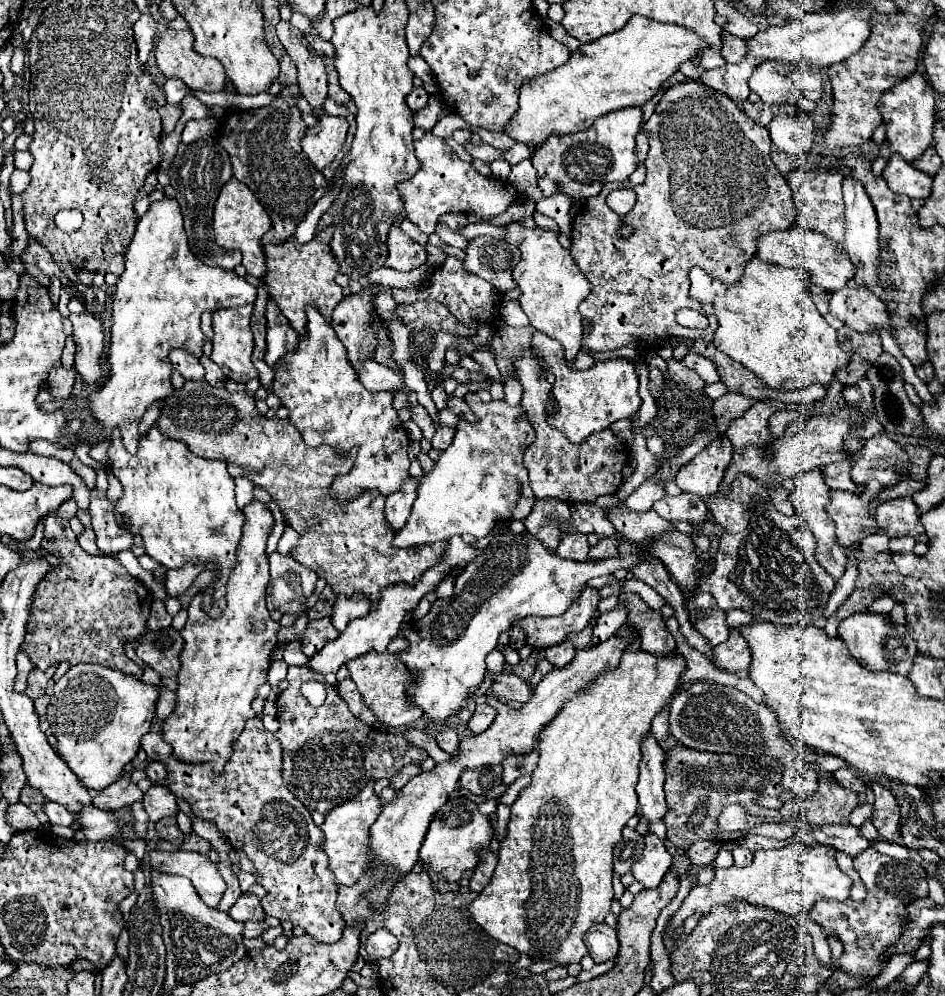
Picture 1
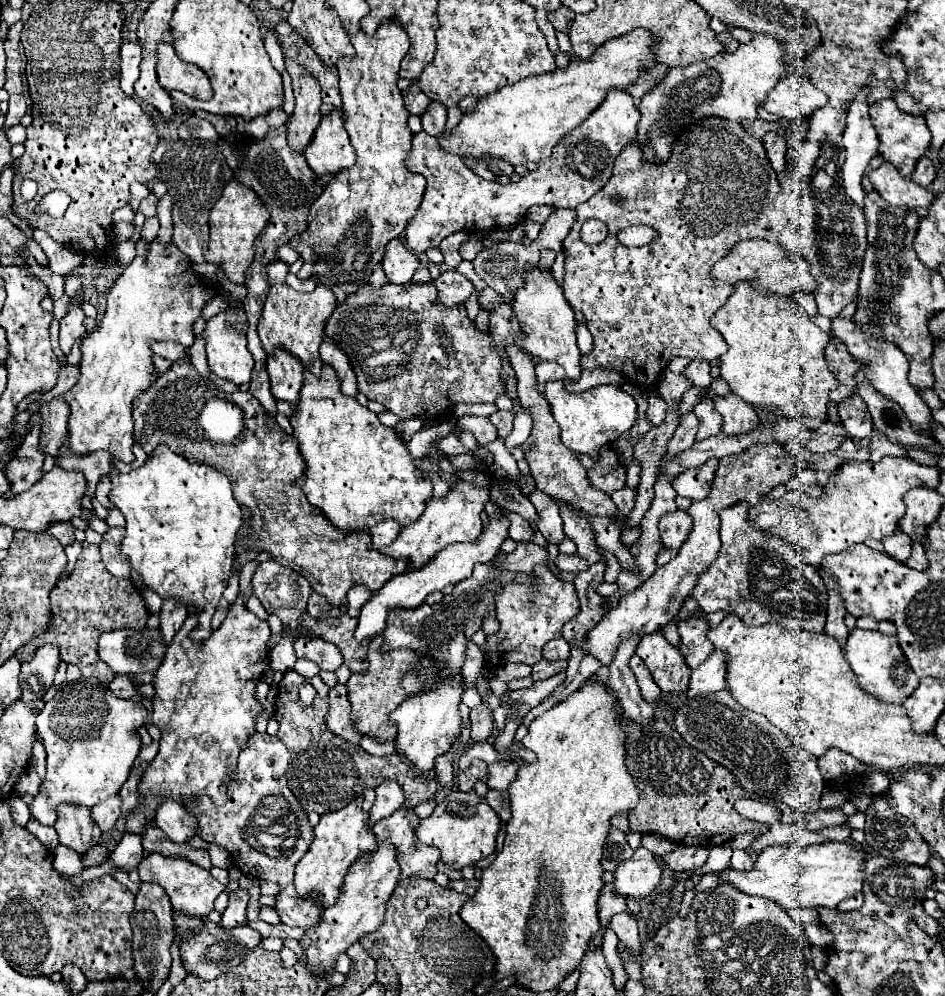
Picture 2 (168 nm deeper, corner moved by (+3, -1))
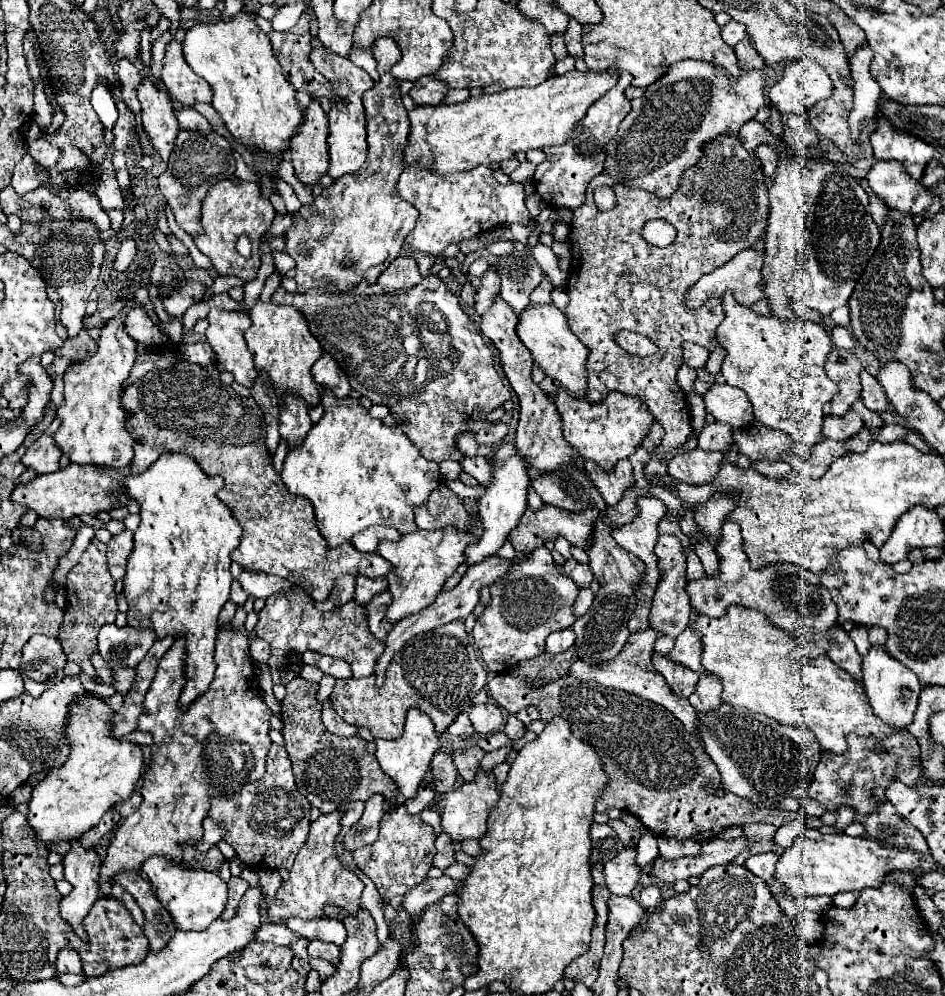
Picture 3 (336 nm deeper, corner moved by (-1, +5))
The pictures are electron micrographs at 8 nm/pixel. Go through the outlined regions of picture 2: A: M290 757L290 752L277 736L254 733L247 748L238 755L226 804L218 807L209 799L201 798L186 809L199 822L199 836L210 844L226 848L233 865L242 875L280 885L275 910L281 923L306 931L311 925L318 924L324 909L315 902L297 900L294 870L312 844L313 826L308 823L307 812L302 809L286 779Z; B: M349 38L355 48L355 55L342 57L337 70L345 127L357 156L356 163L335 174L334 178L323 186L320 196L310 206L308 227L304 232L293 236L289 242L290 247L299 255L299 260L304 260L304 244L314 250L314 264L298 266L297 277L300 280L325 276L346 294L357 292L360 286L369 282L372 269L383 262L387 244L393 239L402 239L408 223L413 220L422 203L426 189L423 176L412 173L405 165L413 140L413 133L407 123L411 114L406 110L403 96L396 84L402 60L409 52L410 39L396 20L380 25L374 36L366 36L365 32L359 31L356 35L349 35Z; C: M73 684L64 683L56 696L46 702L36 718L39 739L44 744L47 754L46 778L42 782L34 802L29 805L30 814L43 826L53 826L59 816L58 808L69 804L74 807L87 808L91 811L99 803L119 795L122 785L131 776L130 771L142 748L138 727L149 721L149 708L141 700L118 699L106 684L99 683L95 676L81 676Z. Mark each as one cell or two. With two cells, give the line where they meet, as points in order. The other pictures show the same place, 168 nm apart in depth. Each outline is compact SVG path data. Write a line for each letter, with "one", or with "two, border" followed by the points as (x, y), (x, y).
A: one
B: one
C: one

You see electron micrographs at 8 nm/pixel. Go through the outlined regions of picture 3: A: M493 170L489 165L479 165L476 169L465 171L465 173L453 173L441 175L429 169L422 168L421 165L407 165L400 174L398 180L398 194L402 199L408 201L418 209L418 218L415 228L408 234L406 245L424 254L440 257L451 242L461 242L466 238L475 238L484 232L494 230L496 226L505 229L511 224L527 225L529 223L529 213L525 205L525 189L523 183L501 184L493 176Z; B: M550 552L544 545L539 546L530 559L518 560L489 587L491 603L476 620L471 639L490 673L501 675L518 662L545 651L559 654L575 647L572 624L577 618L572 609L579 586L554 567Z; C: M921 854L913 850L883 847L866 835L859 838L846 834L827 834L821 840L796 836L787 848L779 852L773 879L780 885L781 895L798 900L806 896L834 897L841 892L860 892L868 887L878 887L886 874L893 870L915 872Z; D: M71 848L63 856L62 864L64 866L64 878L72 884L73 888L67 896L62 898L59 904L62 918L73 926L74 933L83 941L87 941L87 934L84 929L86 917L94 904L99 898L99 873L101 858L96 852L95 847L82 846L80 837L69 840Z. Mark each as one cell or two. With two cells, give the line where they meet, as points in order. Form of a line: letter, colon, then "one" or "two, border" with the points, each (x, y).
A: one
B: two, border (571, 627), (553, 631), (545, 639), (545, 650)
C: one
D: one

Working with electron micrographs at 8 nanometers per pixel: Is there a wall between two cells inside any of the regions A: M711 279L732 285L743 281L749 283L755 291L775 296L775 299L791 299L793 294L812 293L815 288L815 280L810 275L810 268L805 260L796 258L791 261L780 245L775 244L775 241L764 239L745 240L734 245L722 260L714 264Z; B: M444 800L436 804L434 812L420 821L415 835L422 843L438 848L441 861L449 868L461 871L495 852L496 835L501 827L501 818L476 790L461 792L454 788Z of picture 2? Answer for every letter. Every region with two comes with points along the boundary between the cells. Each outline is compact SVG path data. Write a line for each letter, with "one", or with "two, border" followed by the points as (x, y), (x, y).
A: one
B: one

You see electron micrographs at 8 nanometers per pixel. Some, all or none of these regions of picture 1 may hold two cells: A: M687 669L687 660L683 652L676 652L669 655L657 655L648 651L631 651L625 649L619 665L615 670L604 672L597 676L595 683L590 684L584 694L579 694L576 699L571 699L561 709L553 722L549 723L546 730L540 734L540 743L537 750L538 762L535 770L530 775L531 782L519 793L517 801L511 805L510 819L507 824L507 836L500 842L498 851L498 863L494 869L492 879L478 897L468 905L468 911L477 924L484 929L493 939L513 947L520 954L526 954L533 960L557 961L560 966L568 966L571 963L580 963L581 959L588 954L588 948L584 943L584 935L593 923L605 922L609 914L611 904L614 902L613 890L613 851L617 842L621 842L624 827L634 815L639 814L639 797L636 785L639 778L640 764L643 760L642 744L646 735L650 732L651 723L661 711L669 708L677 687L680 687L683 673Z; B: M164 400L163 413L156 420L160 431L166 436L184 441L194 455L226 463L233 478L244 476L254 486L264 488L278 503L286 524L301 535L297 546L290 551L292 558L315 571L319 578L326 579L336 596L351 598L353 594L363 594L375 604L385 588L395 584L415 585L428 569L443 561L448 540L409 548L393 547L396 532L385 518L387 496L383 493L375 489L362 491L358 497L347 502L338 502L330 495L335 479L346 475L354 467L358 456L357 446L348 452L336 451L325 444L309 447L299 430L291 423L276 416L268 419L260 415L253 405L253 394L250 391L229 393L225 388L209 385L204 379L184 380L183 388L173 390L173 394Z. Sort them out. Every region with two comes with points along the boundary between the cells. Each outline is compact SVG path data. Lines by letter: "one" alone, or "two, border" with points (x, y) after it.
A: one
B: one

